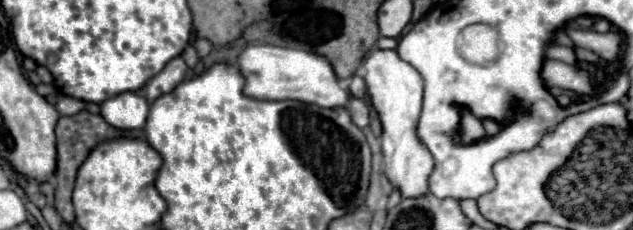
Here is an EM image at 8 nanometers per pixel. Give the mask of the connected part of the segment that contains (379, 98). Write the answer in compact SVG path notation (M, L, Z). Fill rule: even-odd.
M370 50L364 58L364 68L368 96L382 122L380 140L384 156L384 176L394 188L400 190L402 198L420 198L428 194L428 176L434 170L434 158L416 134L422 110L422 78L410 64L398 58L396 50Z

